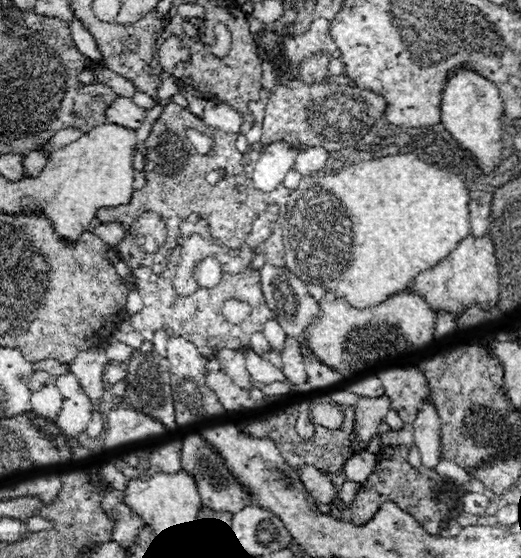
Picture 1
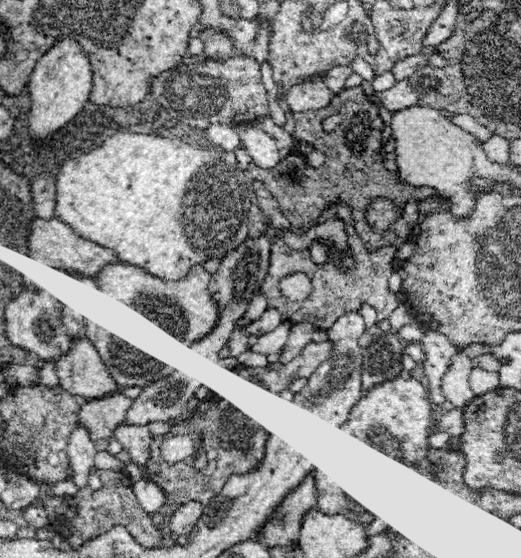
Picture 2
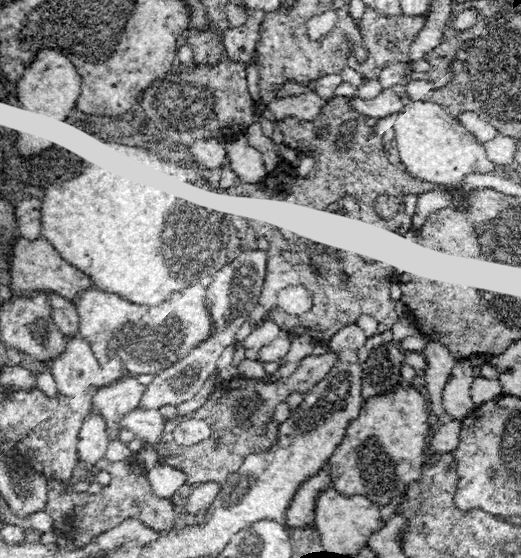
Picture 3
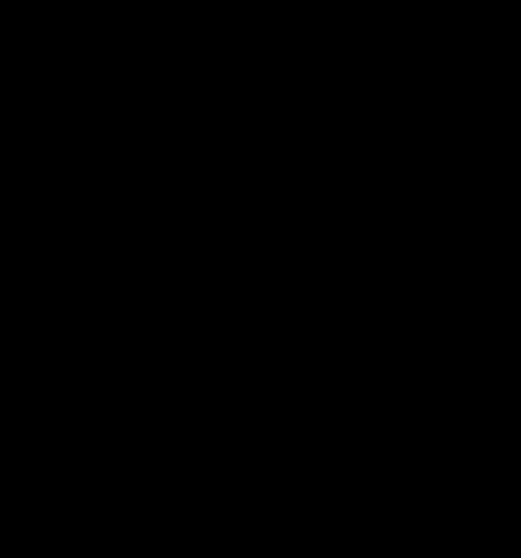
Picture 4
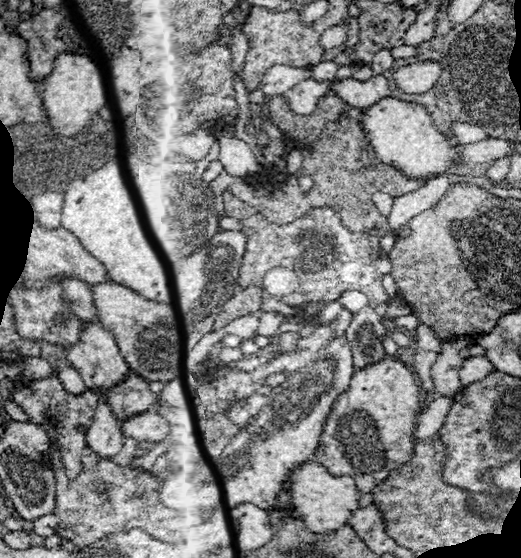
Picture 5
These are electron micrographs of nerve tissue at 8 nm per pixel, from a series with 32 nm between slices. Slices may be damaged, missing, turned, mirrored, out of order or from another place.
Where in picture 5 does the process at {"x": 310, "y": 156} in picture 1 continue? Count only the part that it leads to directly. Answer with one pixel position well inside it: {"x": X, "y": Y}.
{"x": 195, "y": 147}

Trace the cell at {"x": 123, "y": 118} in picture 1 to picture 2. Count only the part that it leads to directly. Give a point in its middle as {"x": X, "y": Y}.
{"x": 402, "y": 95}

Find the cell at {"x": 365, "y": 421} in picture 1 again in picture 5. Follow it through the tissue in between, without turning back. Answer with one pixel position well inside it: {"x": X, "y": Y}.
{"x": 149, "y": 427}

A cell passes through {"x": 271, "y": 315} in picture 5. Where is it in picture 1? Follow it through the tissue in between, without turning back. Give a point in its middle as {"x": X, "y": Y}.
{"x": 262, "y": 372}

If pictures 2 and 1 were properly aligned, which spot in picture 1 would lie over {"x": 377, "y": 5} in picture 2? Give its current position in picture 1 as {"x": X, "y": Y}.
{"x": 152, "y": 22}

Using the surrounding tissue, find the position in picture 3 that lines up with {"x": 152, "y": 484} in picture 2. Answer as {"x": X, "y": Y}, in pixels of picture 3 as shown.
{"x": 167, "y": 468}

